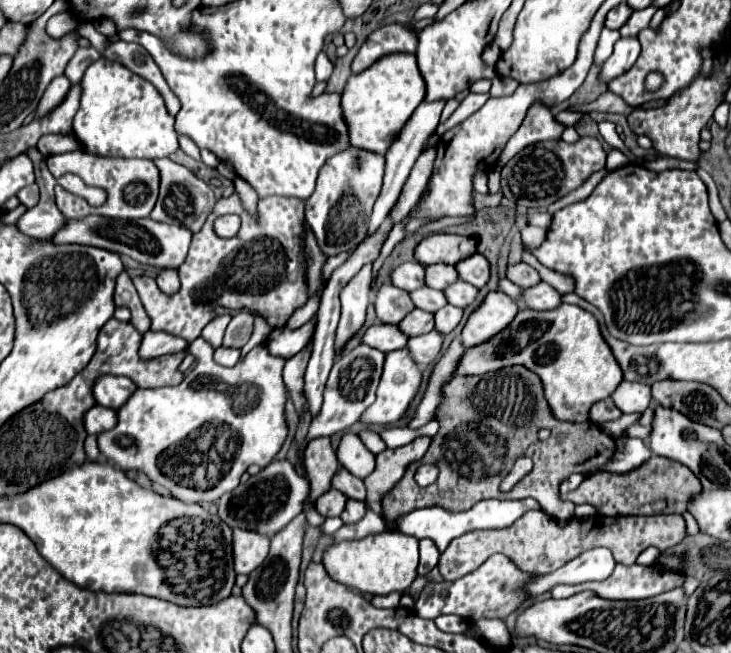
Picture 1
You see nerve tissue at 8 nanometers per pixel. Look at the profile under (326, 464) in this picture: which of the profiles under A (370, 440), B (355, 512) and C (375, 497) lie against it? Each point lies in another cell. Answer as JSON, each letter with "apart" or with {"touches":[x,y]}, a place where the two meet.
{"A":"apart","B":"apart","C":"apart"}

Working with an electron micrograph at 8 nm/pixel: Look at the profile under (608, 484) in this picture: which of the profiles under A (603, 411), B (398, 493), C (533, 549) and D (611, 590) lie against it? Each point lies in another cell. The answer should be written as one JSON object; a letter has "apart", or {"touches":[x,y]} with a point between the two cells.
{"A":"apart","B":{"touches":[568,500]},"C":{"touches":[639,515]},"D":"apart"}

